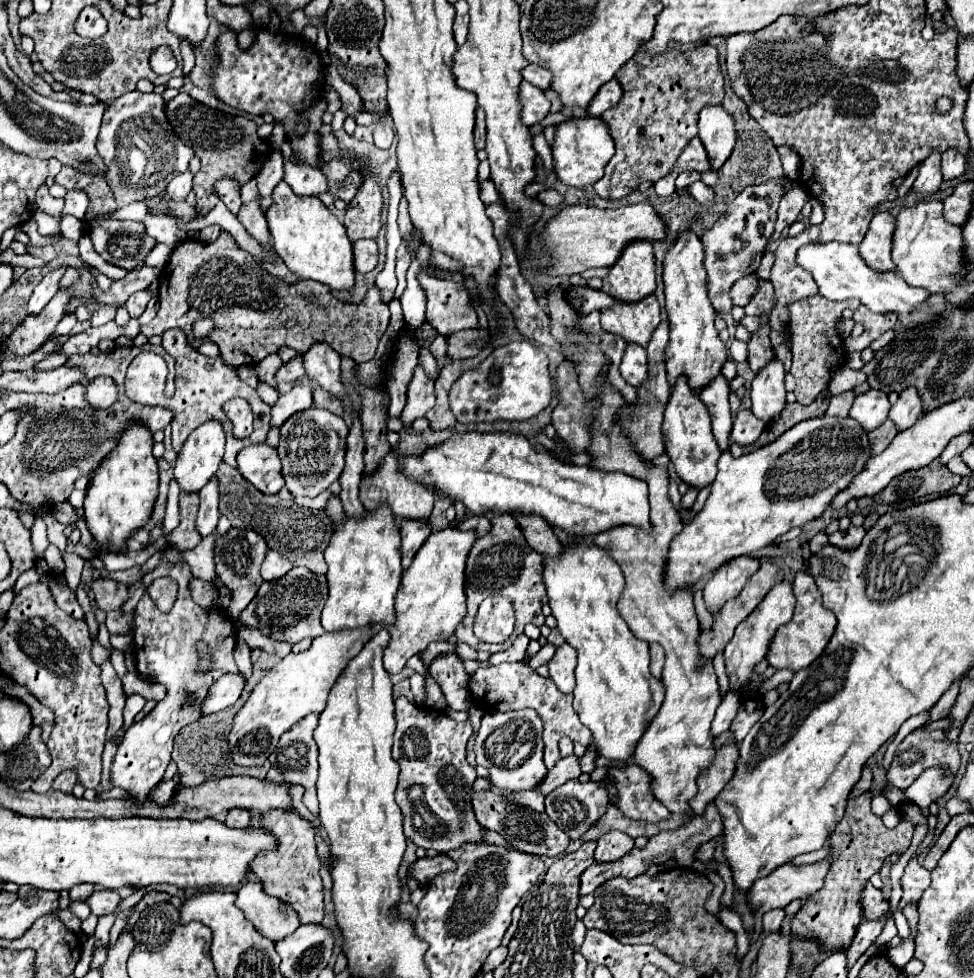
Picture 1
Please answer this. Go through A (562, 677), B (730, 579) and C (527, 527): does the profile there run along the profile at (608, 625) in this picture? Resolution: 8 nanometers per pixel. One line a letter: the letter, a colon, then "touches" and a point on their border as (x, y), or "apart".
A: touches (576, 664)
B: apart
C: touches (555, 554)

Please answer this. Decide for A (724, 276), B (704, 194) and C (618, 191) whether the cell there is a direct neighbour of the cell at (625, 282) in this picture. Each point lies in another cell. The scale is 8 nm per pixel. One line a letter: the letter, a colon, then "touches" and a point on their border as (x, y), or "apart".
A: apart
B: apart
C: apart

